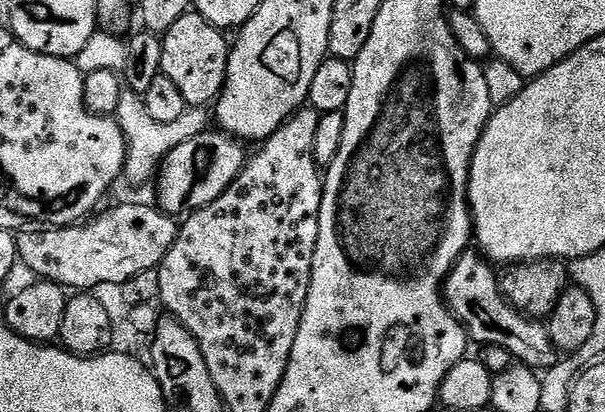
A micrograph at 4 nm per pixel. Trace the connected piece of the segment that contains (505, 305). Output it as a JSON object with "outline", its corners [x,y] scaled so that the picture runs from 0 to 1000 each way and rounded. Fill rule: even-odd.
{"outline":[[[767,612],[732,677],[732,728],[745,765],[772,799],[780,833],[792,830],[793,842],[821,835],[821,845],[835,845],[853,881],[874,888],[886,903],[906,898],[921,876],[921,852],[902,789],[893,774],[874,772],[845,745],[825,697],[820,648],[797,614],[779,614]]]}

